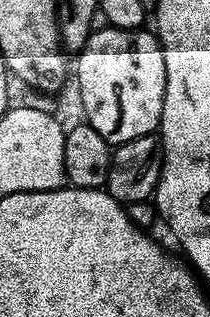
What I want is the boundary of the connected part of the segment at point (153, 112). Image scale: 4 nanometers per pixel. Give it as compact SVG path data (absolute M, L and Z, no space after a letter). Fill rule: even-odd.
M102 26L91 31L90 41L77 53L78 60L78 96L82 99L82 108L86 111L85 123L100 134L112 146L132 142L132 138L149 136L159 131L164 110L164 90L166 89L166 71L162 44L153 31L131 30Z

